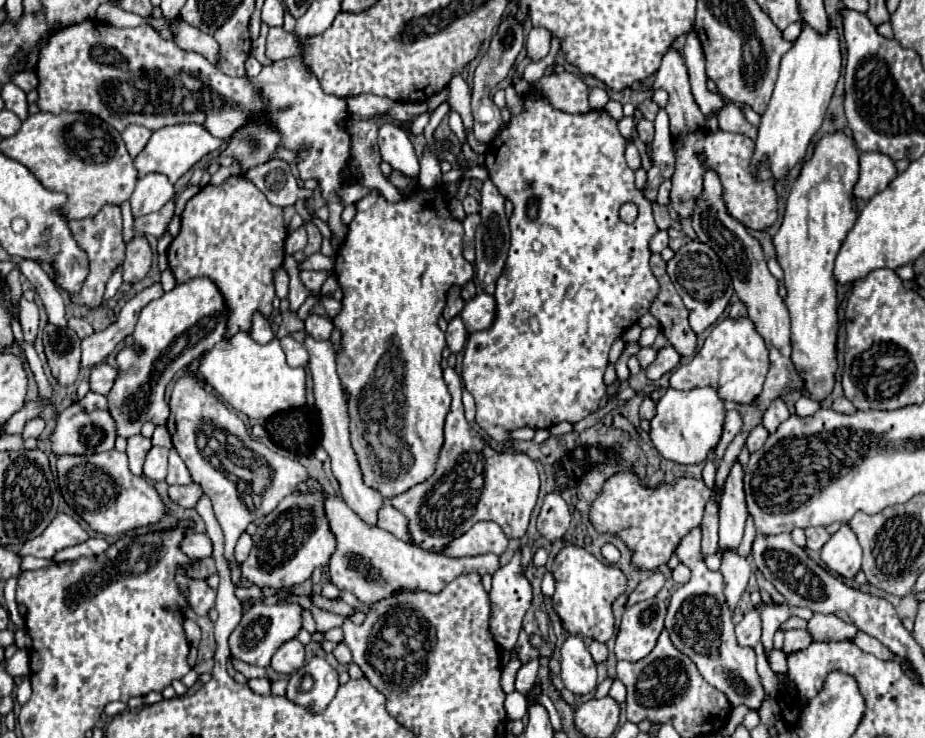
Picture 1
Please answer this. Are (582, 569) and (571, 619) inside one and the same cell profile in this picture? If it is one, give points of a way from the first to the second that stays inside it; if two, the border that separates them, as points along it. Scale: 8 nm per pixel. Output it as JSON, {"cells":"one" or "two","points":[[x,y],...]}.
{"cells":"one","points":[[567,593]]}

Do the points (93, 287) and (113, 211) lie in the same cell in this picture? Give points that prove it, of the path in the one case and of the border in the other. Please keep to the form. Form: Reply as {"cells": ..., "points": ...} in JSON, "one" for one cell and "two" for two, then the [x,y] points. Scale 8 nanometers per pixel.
{"cells":"one","points":[[93,282]]}

